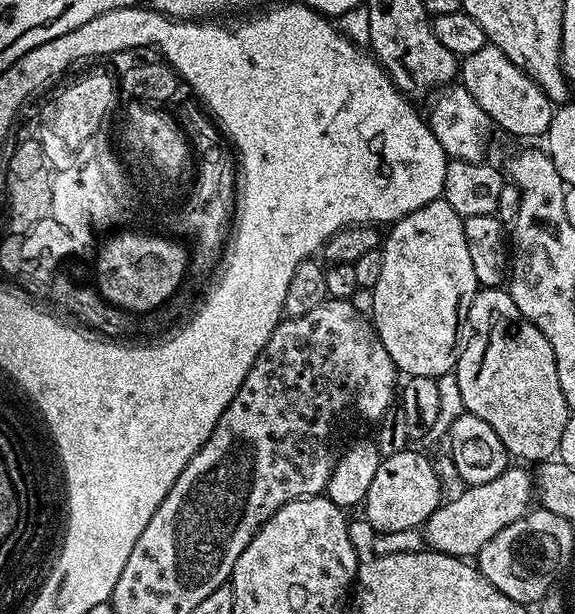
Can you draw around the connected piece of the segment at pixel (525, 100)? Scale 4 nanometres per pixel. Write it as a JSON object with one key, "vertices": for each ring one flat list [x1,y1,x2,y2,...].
{"vertices":[[489,43,482,47,482,51,474,51,474,55,463,58,458,65,458,77,497,130,505,129,516,137,543,138,547,134,554,112,553,101,538,83,534,83,534,79,530,79,530,75,510,63,498,47]]}

